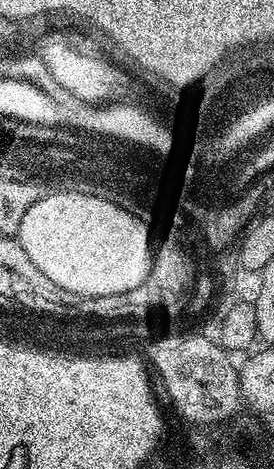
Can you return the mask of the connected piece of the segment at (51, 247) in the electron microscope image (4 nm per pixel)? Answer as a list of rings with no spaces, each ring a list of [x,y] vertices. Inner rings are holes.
[[[74,192],[41,197],[22,217],[18,241],[34,264],[58,288],[66,288],[83,298],[114,296],[138,288],[151,272],[154,243],[145,235],[142,222],[130,212],[115,210],[113,205],[98,196]]]

